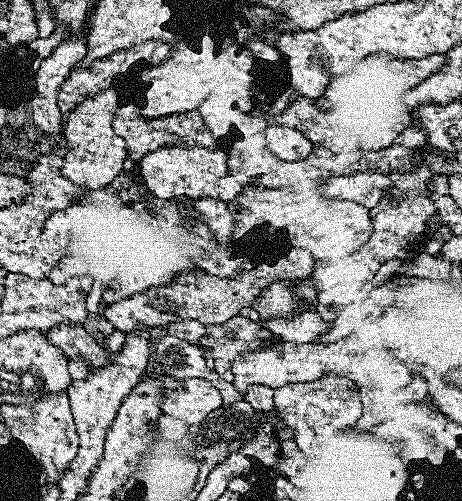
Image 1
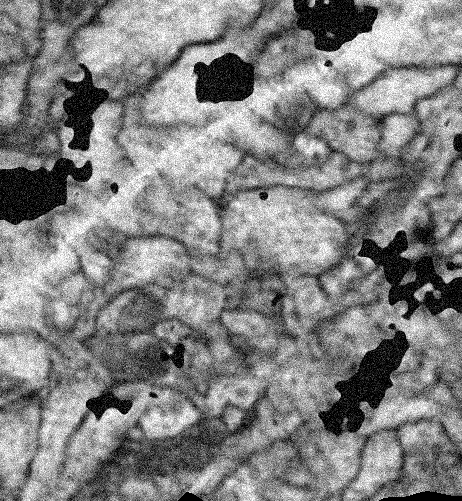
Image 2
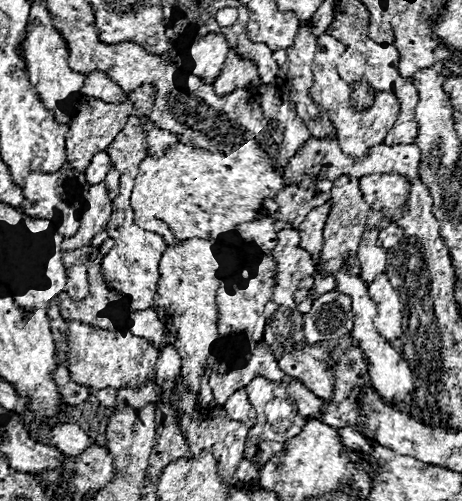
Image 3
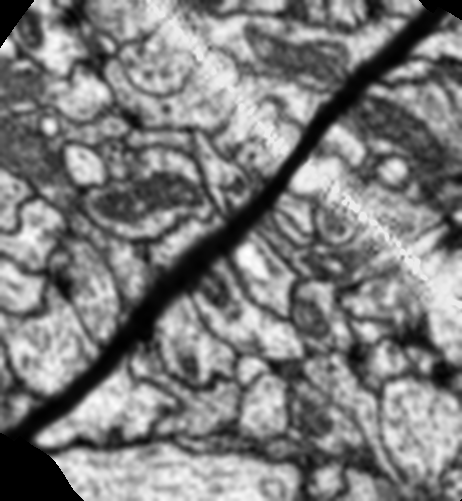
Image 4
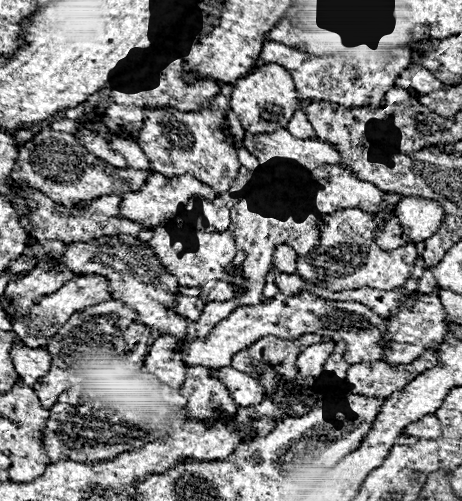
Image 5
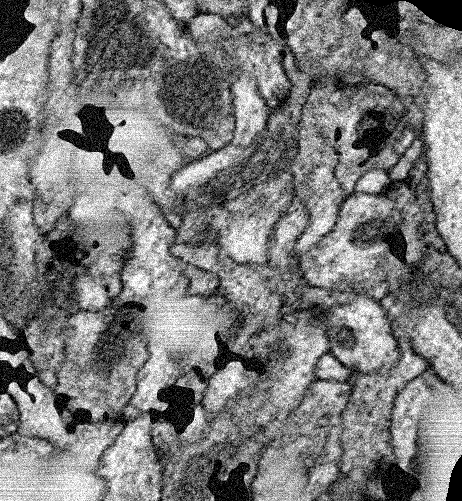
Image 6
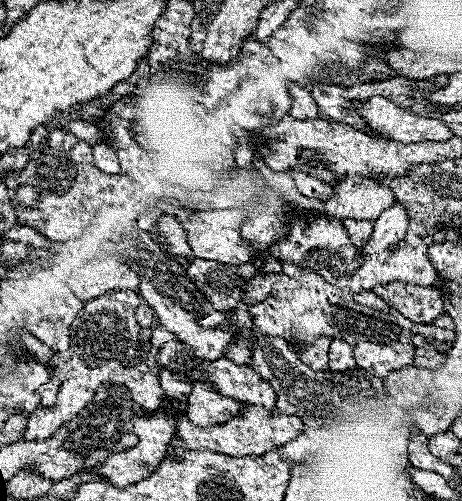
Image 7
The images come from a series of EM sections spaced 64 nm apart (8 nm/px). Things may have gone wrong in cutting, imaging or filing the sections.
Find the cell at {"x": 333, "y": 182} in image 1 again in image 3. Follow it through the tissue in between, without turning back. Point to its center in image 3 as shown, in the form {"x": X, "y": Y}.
{"x": 159, "y": 139}

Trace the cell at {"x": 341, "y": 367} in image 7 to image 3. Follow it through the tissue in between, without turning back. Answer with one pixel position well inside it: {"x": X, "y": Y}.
{"x": 388, "y": 192}

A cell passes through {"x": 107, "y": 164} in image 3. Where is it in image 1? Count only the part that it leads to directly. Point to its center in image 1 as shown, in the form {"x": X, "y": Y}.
{"x": 289, "y": 144}

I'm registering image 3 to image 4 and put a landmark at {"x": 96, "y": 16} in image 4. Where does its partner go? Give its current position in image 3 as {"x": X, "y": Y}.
{"x": 346, "y": 7}

